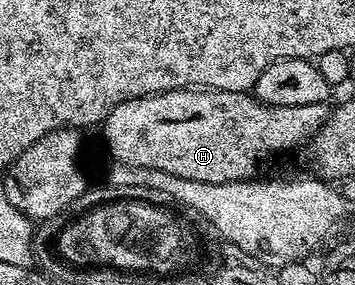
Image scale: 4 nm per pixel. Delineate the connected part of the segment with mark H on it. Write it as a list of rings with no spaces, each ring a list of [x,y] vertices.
[[[189,87],[186,89],[171,89],[165,93],[151,93],[145,97],[135,97],[129,101],[118,103],[114,111],[104,118],[102,130],[104,129],[104,141],[108,144],[108,149],[112,152],[112,161],[121,165],[133,165],[134,167],[146,167],[147,169],[157,169],[166,171],[170,175],[178,175],[182,179],[198,179],[198,183],[230,183],[231,181],[247,181],[253,176],[252,168],[259,163],[263,157],[268,157],[271,153],[284,153],[287,149],[296,149],[305,144],[312,134],[328,120],[330,116],[329,106],[325,103],[302,103],[302,107],[278,107],[277,105],[267,105],[262,103],[251,92],[239,93],[238,91],[222,91],[221,89],[201,89],[199,87]]]

